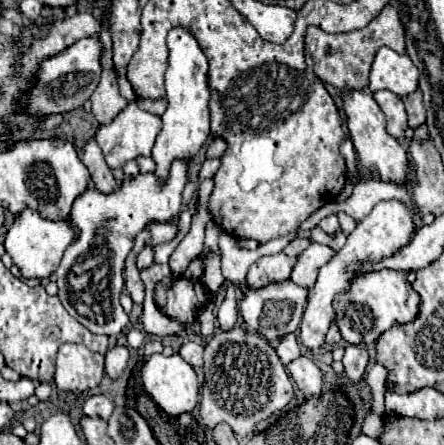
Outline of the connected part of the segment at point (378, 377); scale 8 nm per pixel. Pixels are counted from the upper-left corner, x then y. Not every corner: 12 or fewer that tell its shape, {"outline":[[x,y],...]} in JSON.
{"outline":[[374,362],[366,374],[372,392],[372,412],[380,416],[380,394],[386,388],[388,368]]}

